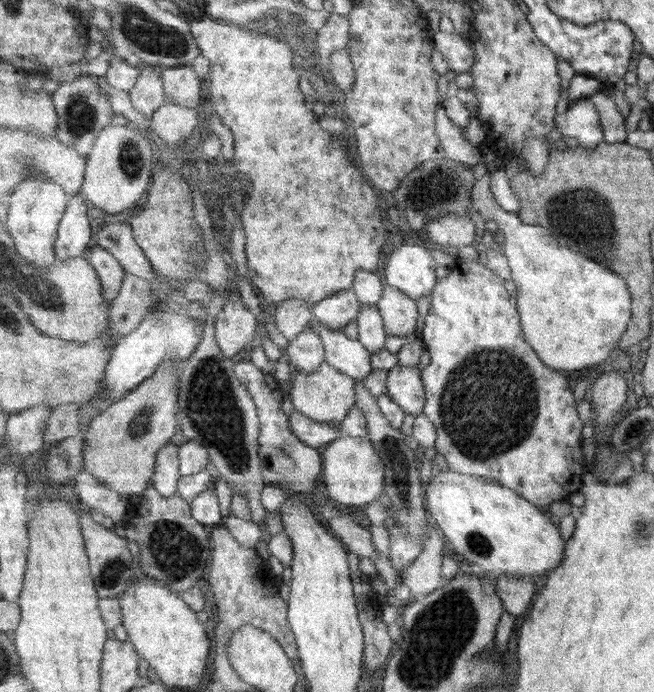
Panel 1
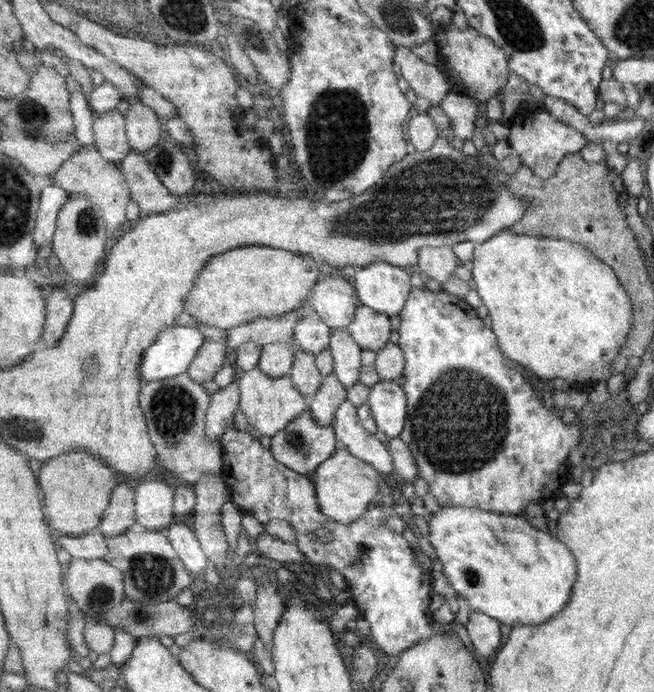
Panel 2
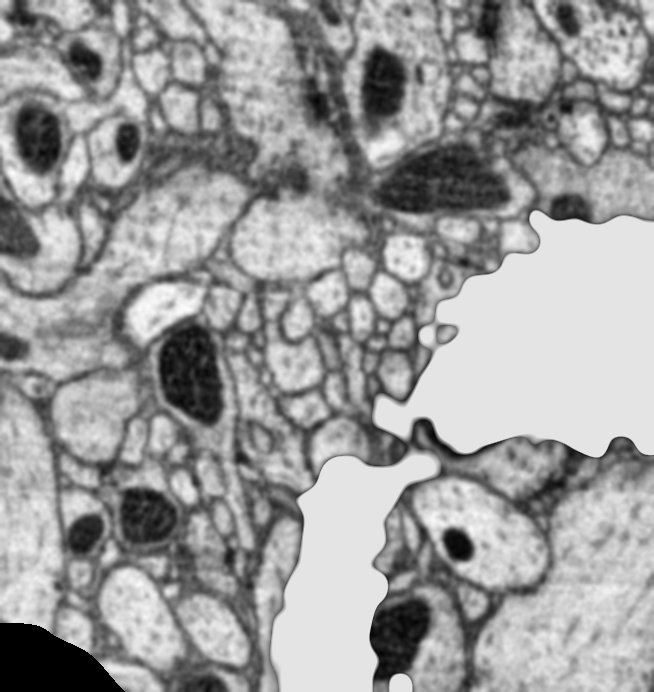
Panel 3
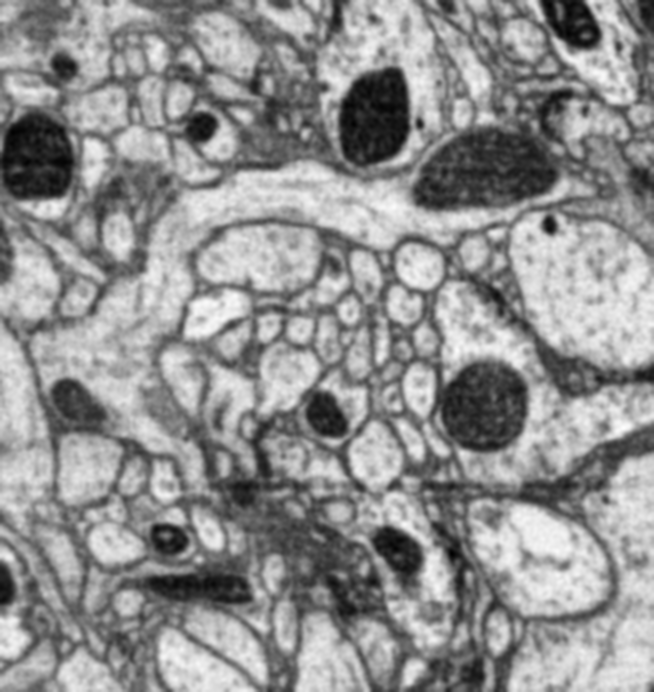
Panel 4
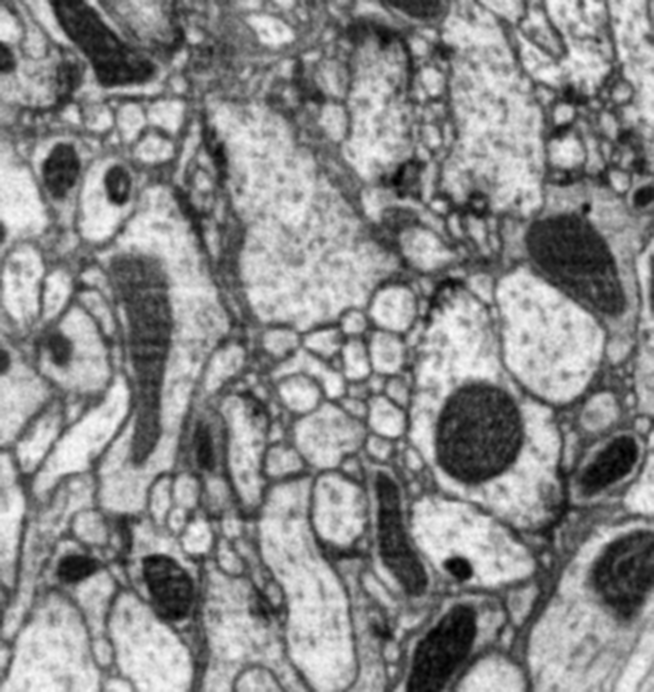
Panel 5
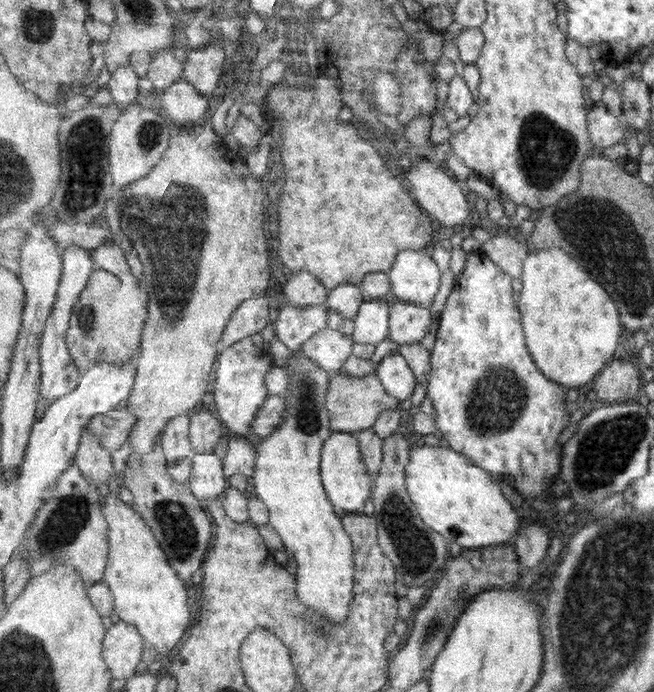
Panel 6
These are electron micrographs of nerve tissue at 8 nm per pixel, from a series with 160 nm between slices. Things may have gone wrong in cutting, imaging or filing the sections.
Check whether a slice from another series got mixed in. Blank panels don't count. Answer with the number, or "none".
none

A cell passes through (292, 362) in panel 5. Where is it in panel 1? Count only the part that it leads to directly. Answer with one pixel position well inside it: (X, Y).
(350, 357)

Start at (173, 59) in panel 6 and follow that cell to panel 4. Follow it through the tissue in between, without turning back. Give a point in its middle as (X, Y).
(150, 92)

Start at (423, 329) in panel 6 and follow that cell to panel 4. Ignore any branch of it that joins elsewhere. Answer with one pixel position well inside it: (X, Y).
(404, 306)

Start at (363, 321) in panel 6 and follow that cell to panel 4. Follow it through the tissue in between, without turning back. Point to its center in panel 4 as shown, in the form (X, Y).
(384, 344)

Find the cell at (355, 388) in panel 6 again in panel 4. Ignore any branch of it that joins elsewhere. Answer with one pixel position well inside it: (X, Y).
(286, 373)

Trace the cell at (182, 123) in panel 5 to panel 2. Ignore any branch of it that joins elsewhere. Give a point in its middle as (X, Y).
(143, 125)

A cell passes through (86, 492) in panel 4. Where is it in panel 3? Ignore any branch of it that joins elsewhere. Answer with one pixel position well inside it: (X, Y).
(91, 415)

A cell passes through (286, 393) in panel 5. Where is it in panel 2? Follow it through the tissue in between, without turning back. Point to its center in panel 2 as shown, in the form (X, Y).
(278, 359)

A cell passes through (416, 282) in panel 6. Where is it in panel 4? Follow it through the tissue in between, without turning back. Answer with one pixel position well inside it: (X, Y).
(419, 265)

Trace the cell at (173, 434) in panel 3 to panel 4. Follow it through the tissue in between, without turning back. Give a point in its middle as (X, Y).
(166, 483)

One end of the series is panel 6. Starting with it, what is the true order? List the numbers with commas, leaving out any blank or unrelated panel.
6, 5, 1, 3, 2, 4

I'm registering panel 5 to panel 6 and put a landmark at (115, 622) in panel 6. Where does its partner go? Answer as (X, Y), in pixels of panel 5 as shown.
(117, 679)

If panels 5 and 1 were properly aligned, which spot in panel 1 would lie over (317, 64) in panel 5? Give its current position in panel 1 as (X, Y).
(337, 32)

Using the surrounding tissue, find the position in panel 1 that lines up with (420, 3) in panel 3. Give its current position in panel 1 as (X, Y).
(408, 15)

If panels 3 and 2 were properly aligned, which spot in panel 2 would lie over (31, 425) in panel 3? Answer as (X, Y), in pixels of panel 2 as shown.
(28, 501)

